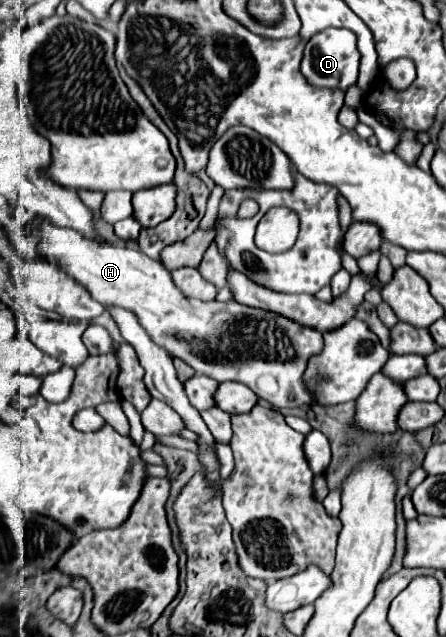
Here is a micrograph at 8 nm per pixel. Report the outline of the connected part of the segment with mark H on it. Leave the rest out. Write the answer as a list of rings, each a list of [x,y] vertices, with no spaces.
[[[26,212],[26,218],[26,226],[34,232],[36,250],[42,258],[64,268],[78,284],[84,284],[90,296],[104,308],[122,306],[136,312],[146,334],[160,348],[166,348],[172,358],[180,358],[192,366],[196,374],[210,376],[218,382],[242,382],[274,408],[314,404],[310,402],[312,394],[302,384],[302,374],[308,358],[322,350],[322,334],[316,328],[294,324],[294,320],[286,320],[286,316],[278,316],[276,312],[246,308],[236,300],[202,302],[186,298],[174,286],[170,272],[140,250],[104,240],[86,240],[82,232],[52,226],[44,216],[34,216],[30,212]]]

